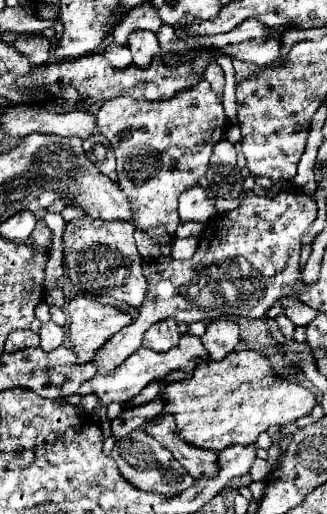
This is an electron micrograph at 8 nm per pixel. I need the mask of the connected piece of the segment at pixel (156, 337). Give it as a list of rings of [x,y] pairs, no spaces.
[[[167,318],[167,320],[161,320],[157,324],[153,324],[153,328],[149,328],[143,336],[143,346],[153,350],[153,352],[167,352],[171,350],[173,346],[179,344],[179,330],[177,330],[177,324],[175,320]]]

